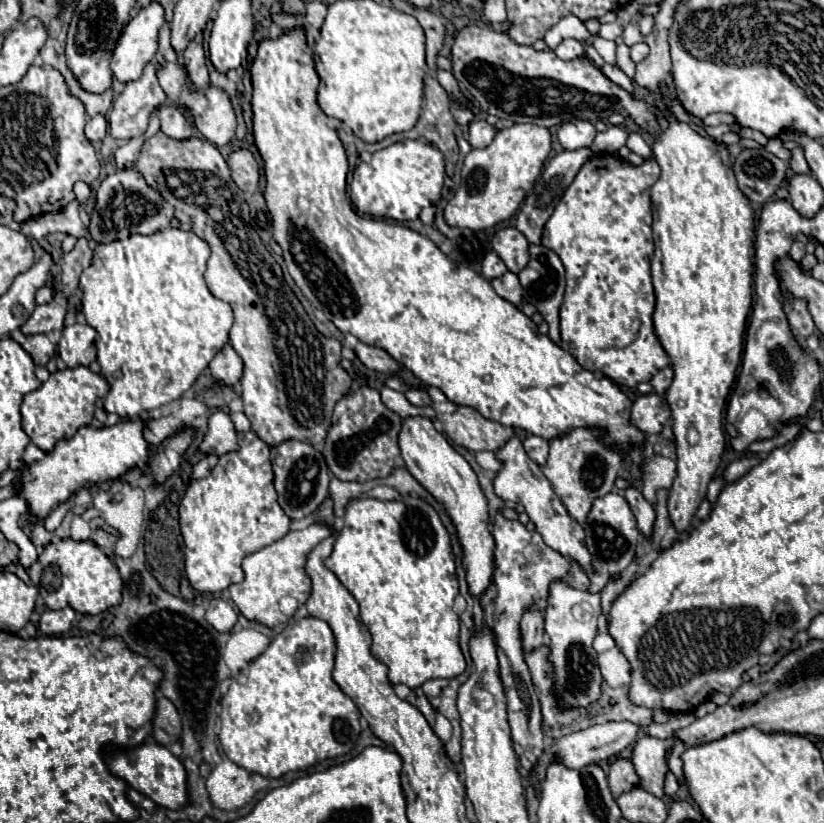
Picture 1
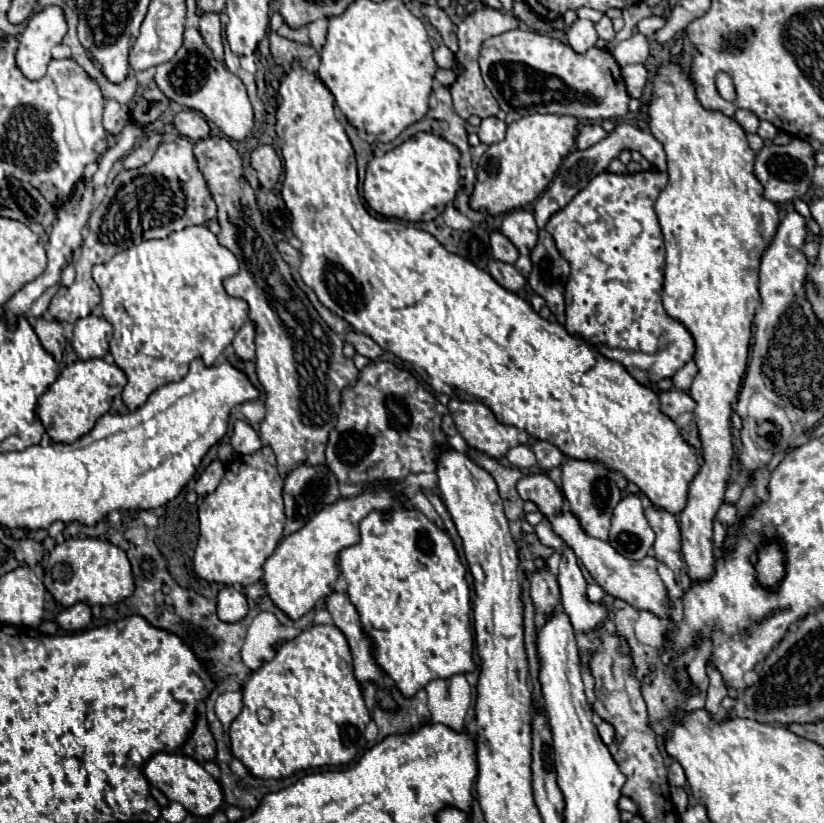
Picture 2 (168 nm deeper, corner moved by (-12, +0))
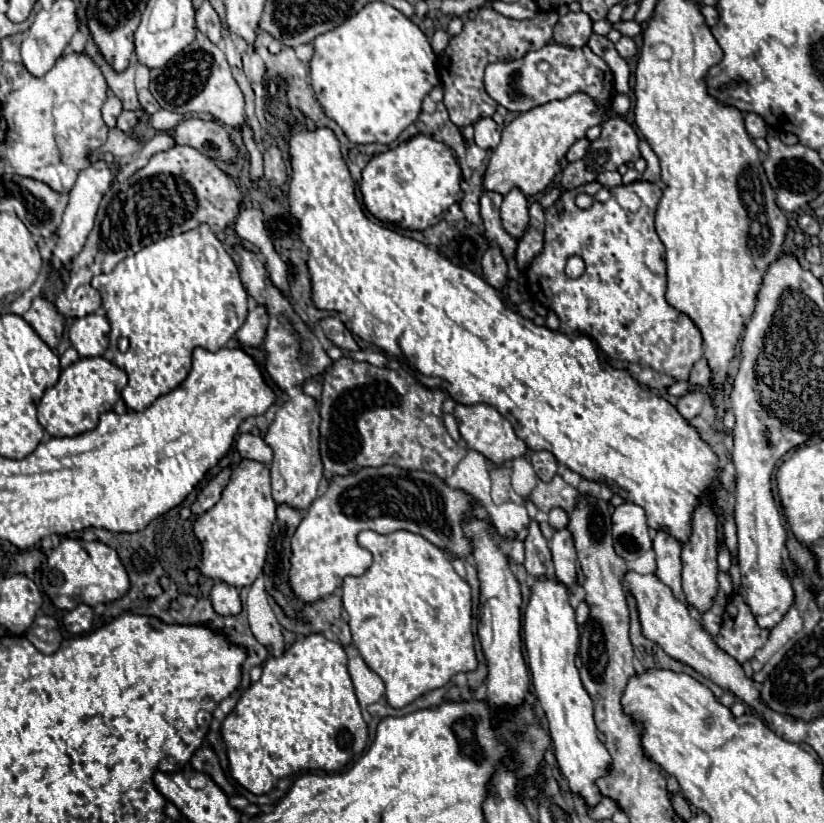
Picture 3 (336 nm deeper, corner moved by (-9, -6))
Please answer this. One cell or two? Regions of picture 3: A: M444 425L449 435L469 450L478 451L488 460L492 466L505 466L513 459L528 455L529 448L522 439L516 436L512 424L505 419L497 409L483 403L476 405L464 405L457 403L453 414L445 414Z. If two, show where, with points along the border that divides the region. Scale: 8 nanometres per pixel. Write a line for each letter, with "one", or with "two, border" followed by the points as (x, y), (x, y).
A: two, border (453, 414), (457, 428), (463, 442)

